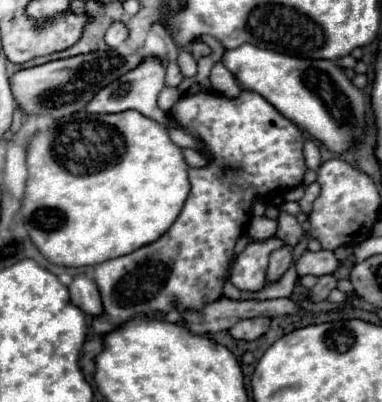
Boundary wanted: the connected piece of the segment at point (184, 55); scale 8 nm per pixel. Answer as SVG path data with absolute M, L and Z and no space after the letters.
M189 51L179 53L179 67L181 67L183 77L195 77L197 75L197 61L193 59L193 55Z

